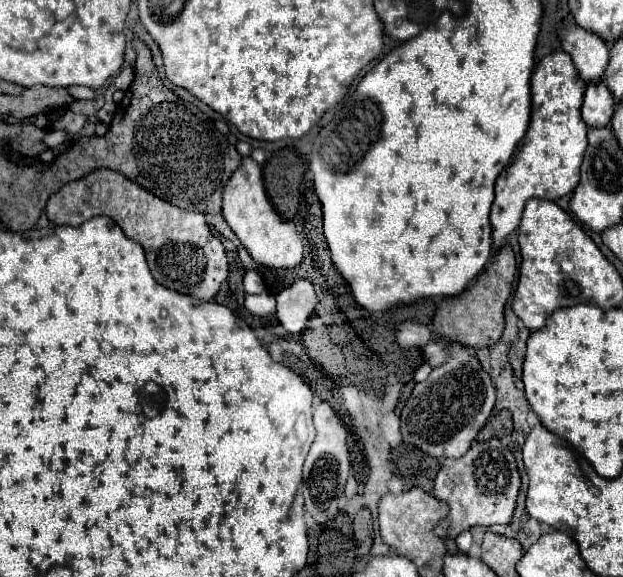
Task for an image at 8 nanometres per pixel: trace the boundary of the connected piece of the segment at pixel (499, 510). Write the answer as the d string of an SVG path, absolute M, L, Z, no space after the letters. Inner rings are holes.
M499 439L473 443L467 455L463 455L461 459L443 459L441 469L435 477L433 495L449 505L449 515L441 525L437 525L437 535L455 539L461 531L467 531L473 525L511 523L519 489L521 475L517 461Z

